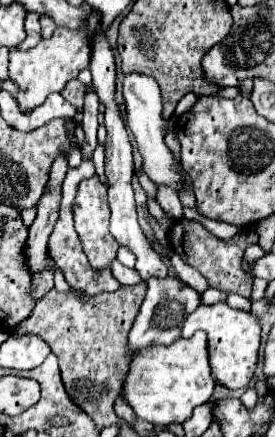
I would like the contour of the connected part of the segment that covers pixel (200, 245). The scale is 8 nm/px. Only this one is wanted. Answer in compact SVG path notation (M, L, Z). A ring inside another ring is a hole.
M178 220L170 234L170 246L176 254L180 254L180 258L194 266L210 284L210 288L216 288L216 290L222 290L222 292L236 292L244 298L250 300L250 294L252 294L252 276L246 274L242 270L242 256L244 256L244 250L250 246L250 244L256 244L258 242L258 236L254 232L246 232L246 234L240 234L240 236L234 236L226 242L222 242L220 238L216 238L214 234L210 234L200 222L196 220Z

